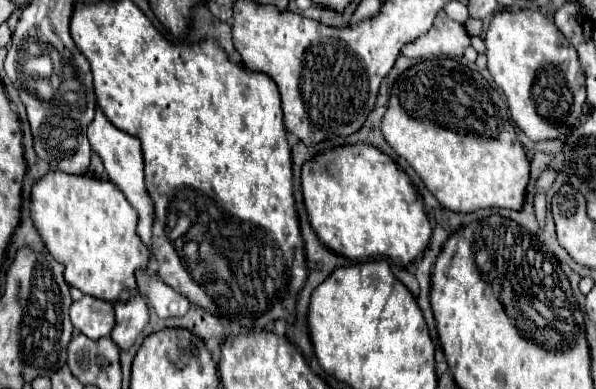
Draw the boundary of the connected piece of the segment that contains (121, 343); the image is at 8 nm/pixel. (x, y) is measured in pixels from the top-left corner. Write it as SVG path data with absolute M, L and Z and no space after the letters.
M132 294L128 302L114 304L114 328L110 332L110 338L120 350L128 350L148 321L146 300L141 294Z

